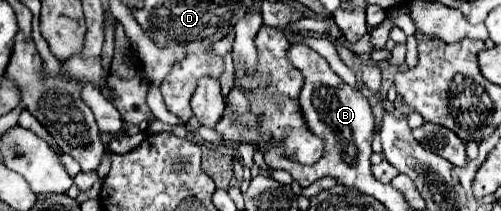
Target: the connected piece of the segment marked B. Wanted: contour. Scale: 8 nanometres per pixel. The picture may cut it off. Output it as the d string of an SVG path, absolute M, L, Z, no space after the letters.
M307 44L291 46L287 56L293 62L293 66L299 68L303 72L303 76L305 76L305 84L303 84L303 90L301 90L301 96L299 96L301 110L303 110L307 126L319 138L325 140L325 154L323 154L323 158L317 164L303 166L303 164L297 164L295 160L287 160L283 156L283 148L281 146L269 146L263 152L265 162L271 168L287 170L303 188L313 184L315 180L319 180L323 176L331 176L339 184L349 186L349 166L351 166L351 162L355 166L355 164L365 164L371 158L371 138L373 138L373 128L375 128L371 104L367 102L365 96L361 96L359 90L347 86L331 70L327 60L323 56L319 56Z

